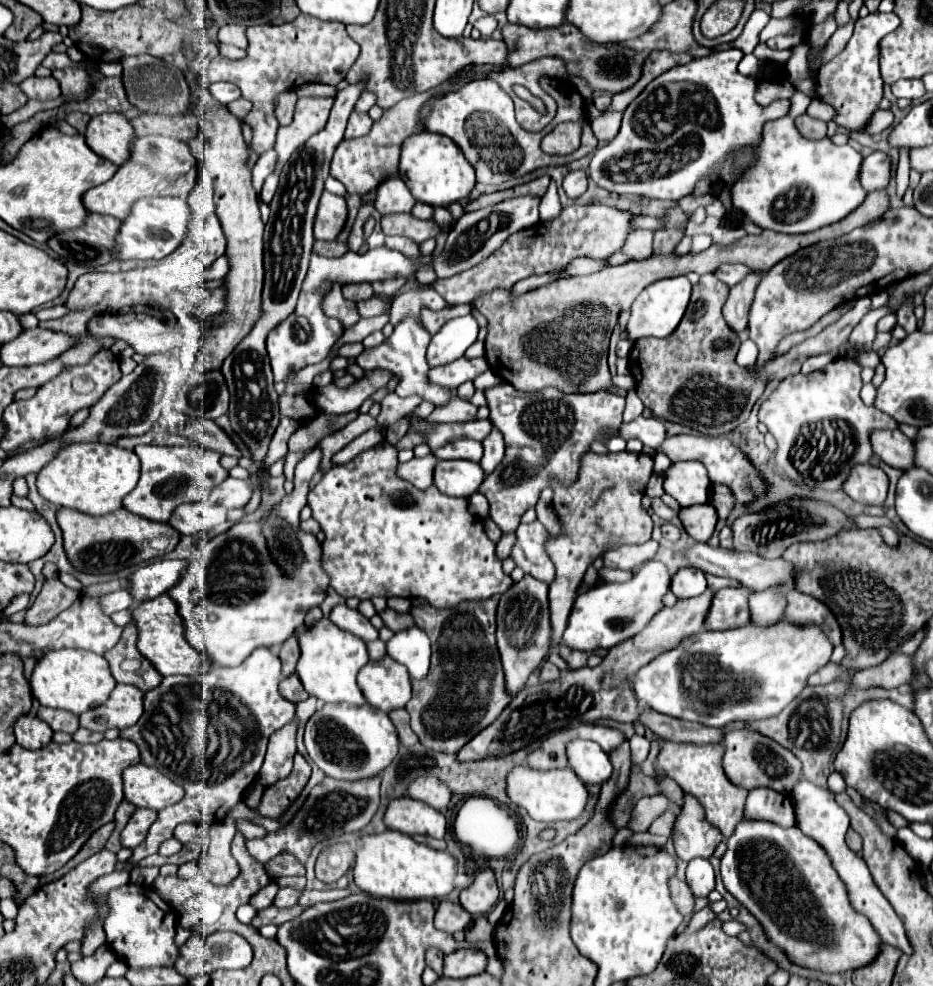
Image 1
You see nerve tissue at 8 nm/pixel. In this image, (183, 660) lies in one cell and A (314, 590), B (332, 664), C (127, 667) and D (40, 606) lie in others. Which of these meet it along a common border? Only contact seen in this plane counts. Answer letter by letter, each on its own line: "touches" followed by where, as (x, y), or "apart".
A: touches (184, 630)
B: apart
C: touches (141, 652)
D: apart

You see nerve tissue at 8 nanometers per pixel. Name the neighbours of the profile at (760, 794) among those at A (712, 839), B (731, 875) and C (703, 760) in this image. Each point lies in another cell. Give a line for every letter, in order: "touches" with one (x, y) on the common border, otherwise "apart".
A: apart
B: touches (770, 820)
C: touches (744, 803)

